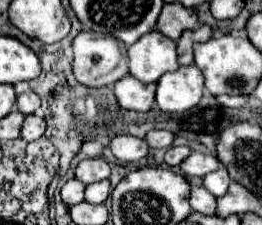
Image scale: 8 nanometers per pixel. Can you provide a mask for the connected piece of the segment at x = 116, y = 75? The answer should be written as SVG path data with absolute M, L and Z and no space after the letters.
M82 31L74 39L72 69L84 87L110 87L128 75L128 55L118 39Z

